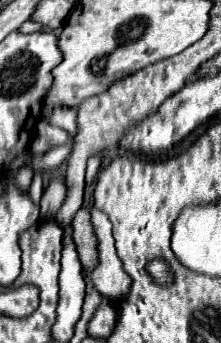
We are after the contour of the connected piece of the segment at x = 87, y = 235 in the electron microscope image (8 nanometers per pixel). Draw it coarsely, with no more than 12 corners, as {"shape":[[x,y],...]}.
{"shape":[[88,208],[72,220],[84,274],[94,266],[94,238]]}

